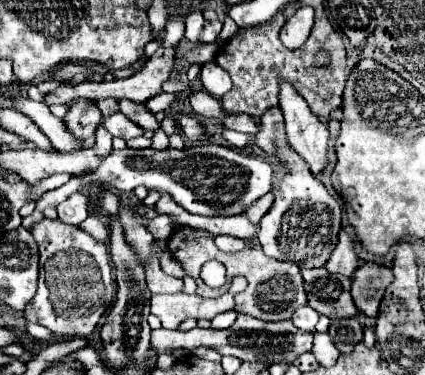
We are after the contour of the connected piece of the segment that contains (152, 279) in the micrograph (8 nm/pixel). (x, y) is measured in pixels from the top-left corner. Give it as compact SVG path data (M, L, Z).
M157 242L153 243L151 257L146 264L146 282L152 294L174 294L182 292L182 280L165 274L159 263L160 256L164 253Z

